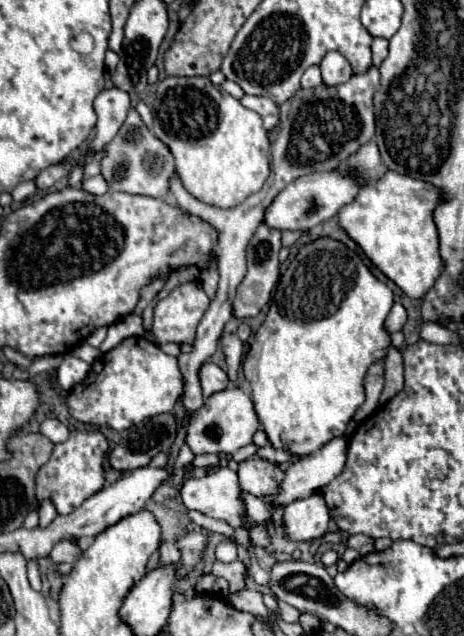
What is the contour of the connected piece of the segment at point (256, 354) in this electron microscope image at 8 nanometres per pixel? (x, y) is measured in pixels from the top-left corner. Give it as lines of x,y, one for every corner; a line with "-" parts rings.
318,238
316,242
312,244
306,244
304,248
300,248
300,252
296,254
294,262
290,262
288,270
280,276
280,282
276,286
276,292
274,292
274,300
272,300
272,306
268,310
268,316
266,316
263,324
256,331
253,344
250,344
250,349
245,356
242,363
243,372
250,382
250,390
252,390
252,402
254,402
254,410
258,414
258,420
262,424
262,430
266,432
270,444
278,450
286,450
288,454
292,456
310,456
314,452
318,452
324,444
328,444
332,438
336,436
344,436
346,432
346,426
348,422
352,420
354,412
358,410
358,406
362,404
364,400
364,392
362,392
362,380
370,368
370,364
374,364
374,360
382,360
388,352
388,348
392,346
392,340
390,340
390,334
386,332
384,328
384,320
386,316
390,314
390,308
394,306
394,296
392,296
392,290
380,282
366,266
364,262
360,260
358,254
350,252
342,242
336,242
332,238

